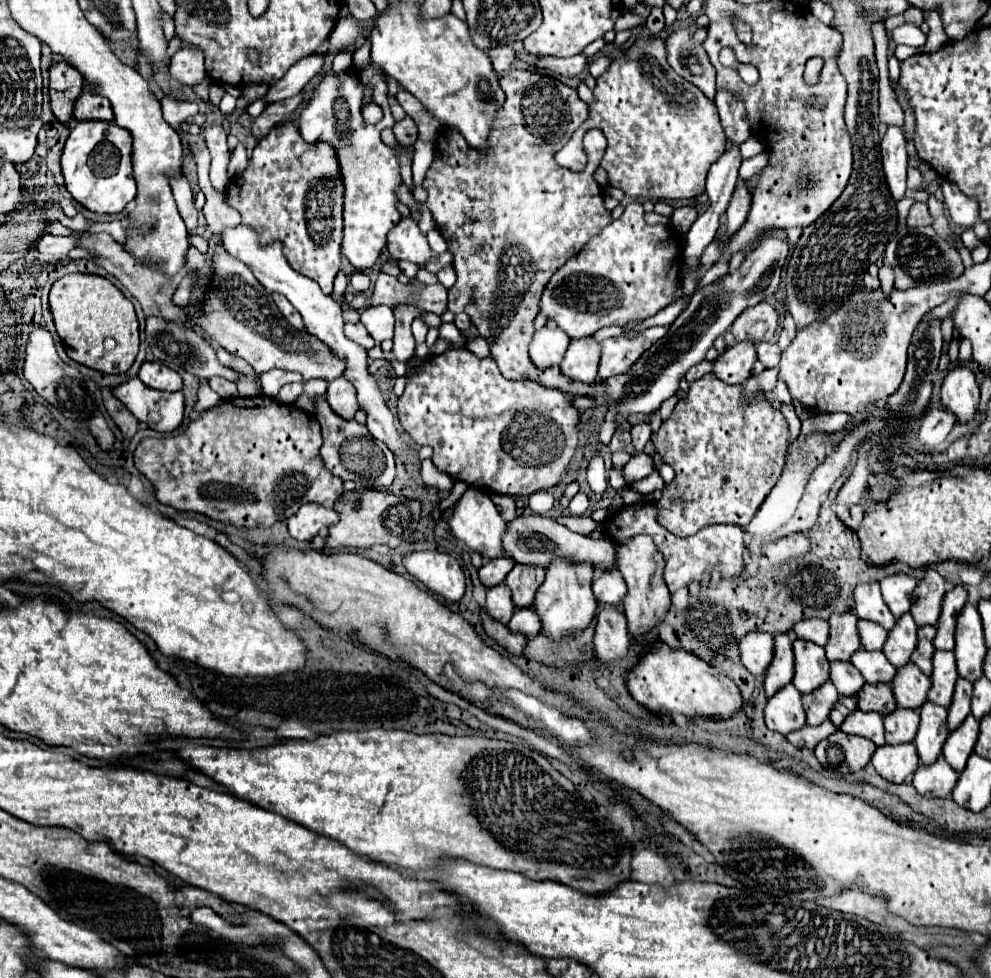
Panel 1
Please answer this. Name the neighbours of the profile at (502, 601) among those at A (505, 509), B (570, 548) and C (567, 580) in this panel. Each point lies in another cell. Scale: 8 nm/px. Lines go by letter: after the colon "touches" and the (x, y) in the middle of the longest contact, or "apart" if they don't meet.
A: apart
B: apart
C: apart

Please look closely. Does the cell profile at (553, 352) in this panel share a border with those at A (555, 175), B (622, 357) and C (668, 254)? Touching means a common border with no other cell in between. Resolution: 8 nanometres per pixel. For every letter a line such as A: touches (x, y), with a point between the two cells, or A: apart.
A: touches (531, 359)
B: apart
C: touches (564, 332)

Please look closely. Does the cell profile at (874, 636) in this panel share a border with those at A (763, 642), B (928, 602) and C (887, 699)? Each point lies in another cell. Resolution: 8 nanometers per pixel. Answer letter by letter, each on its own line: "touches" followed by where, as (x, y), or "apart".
A: apart
B: apart
C: apart

